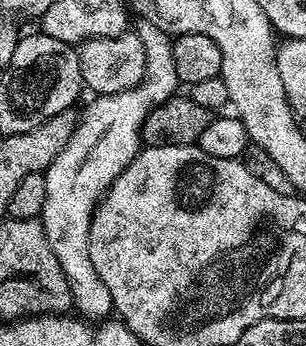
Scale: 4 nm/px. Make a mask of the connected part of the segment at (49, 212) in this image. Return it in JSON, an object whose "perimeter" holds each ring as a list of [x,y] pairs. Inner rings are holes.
{"perimeter":[[[143,22],[140,25],[138,25],[137,31],[141,38],[141,46],[145,46],[145,74],[142,82],[136,88],[130,88],[117,94],[96,95],[95,101],[84,112],[81,112],[79,124],[73,130],[73,138],[69,138],[69,146],[65,146],[65,150],[61,150],[61,154],[57,154],[57,158],[47,167],[45,173],[47,193],[41,217],[45,238],[49,238],[49,246],[53,250],[53,254],[57,254],[57,262],[61,262],[61,270],[65,270],[74,311],[80,317],[92,322],[99,322],[110,317],[113,309],[109,290],[106,288],[105,282],[101,282],[97,270],[93,267],[93,260],[89,258],[91,216],[99,201],[102,200],[104,192],[107,191],[107,187],[121,174],[121,170],[125,170],[125,166],[129,162],[133,162],[133,158],[139,152],[145,118],[159,104],[164,104],[176,95],[177,89],[180,87],[177,70],[173,66],[172,37],[149,22]]]}

